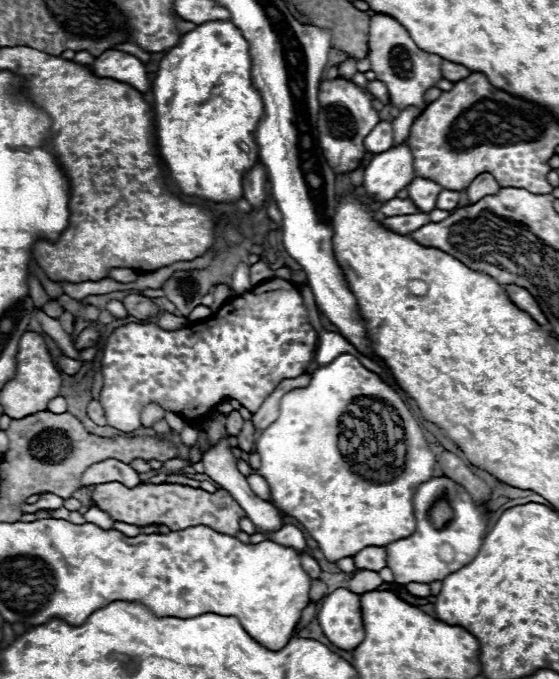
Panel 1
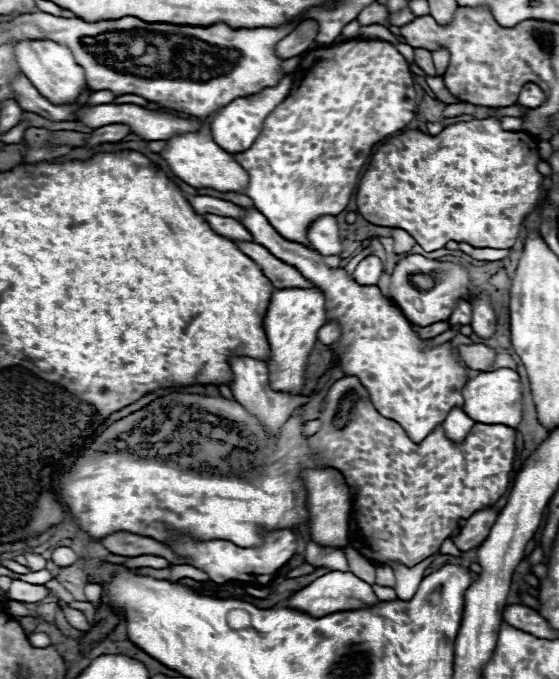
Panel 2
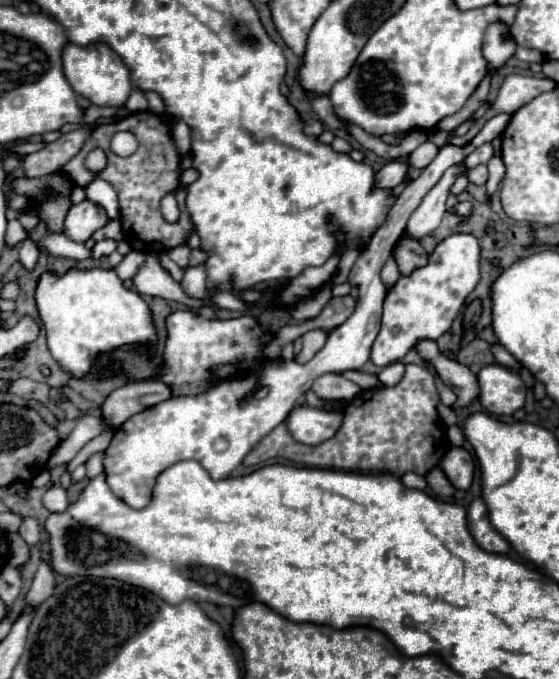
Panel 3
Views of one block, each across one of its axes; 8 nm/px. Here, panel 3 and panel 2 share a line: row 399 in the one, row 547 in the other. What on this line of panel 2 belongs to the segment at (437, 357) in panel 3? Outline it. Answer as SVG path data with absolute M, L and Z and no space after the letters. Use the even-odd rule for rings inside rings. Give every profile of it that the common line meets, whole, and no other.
M484 508L472 514L466 524L460 528L460 532L454 536L454 544L458 550L468 552L472 548L478 548L490 534L492 524L496 522L494 508Z

